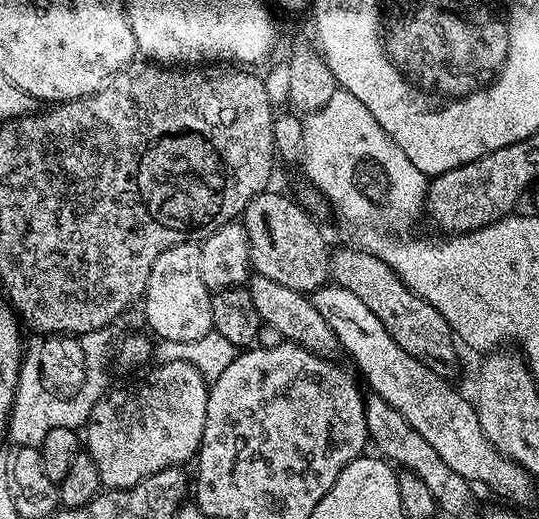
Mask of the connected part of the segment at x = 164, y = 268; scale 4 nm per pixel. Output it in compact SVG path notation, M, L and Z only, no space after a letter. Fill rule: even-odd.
M198 244L171 246L153 263L141 301L145 319L160 340L195 341L205 337L212 325L212 292L201 278L201 253Z

